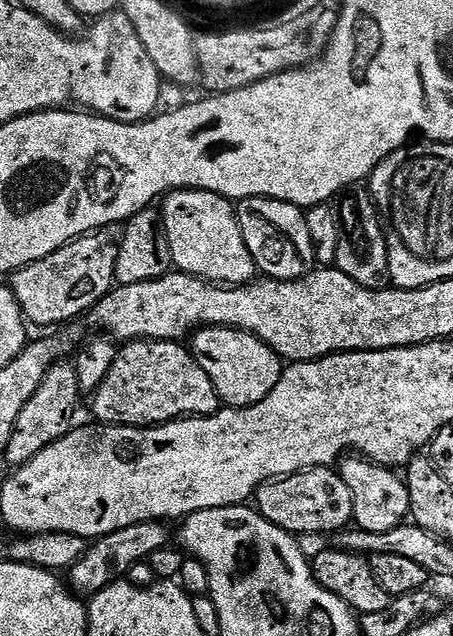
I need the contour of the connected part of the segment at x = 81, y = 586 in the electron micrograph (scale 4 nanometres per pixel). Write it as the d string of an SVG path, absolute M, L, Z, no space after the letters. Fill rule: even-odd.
M163 521L138 523L129 525L129 529L117 529L117 533L109 533L94 540L81 561L77 561L69 569L70 590L80 597L90 597L111 583L120 582L127 576L129 569L133 569L133 565L146 561L150 555L157 553L157 549L168 546L167 527L168 524Z

